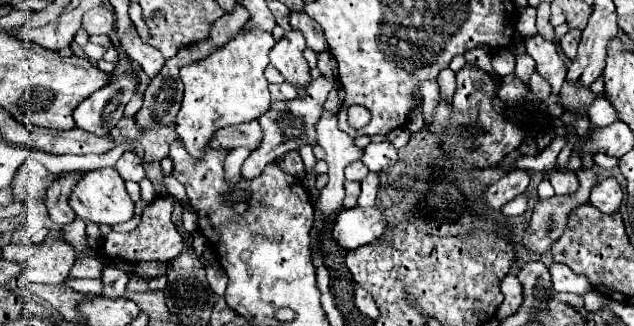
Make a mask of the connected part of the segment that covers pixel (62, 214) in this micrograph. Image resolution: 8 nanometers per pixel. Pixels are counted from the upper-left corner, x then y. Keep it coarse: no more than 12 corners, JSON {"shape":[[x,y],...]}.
{"shape":[[79,173],[57,179],[47,191],[47,211],[53,223],[75,221],[69,193]]}

